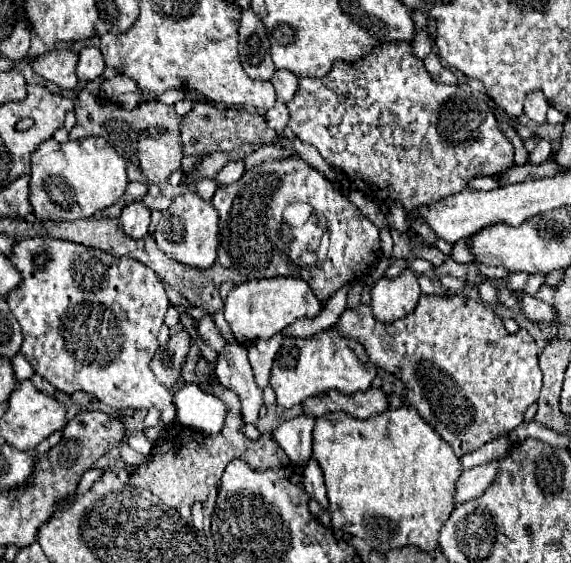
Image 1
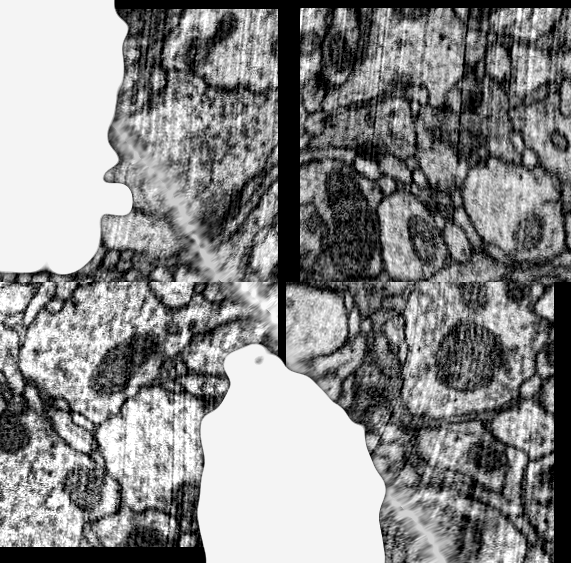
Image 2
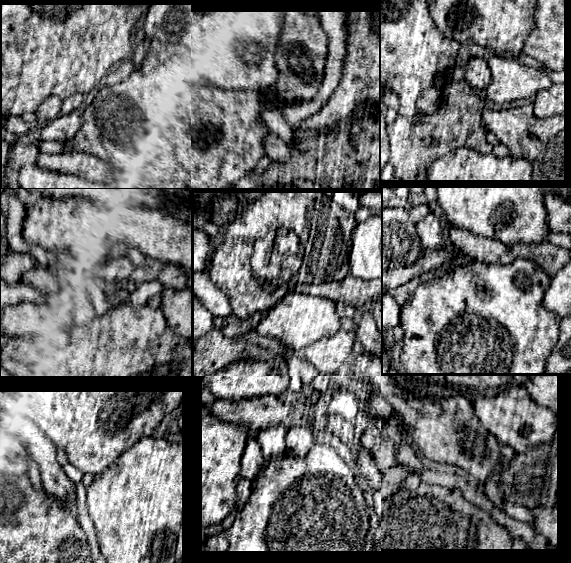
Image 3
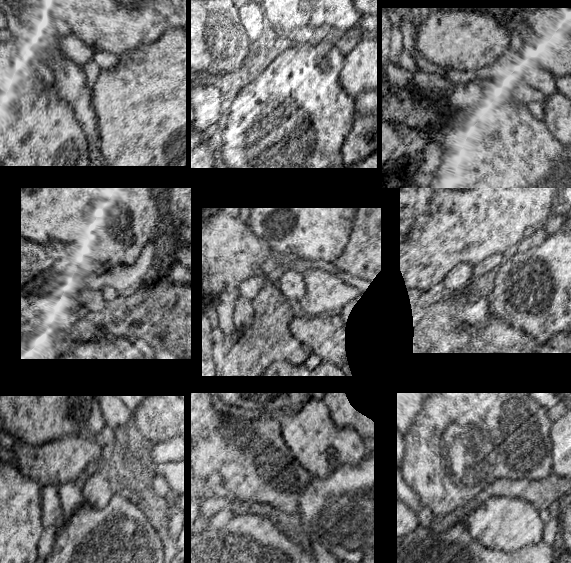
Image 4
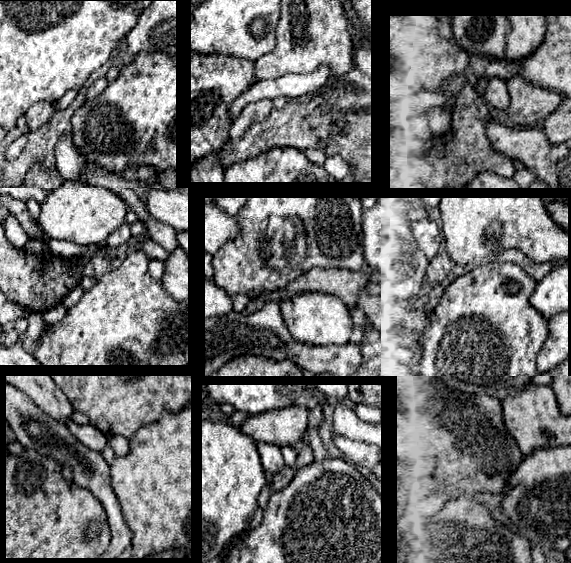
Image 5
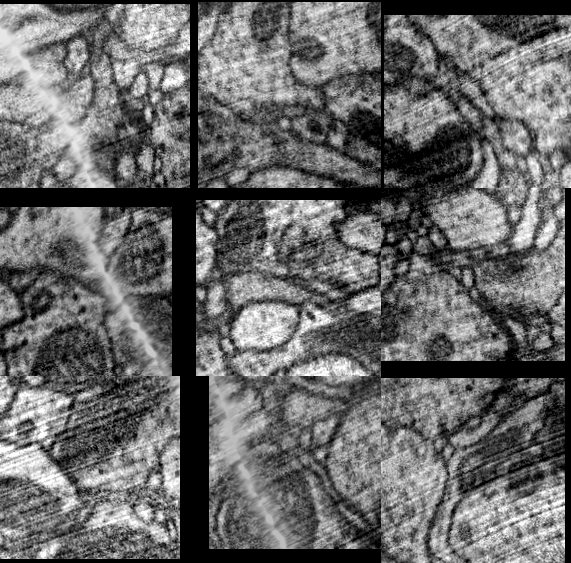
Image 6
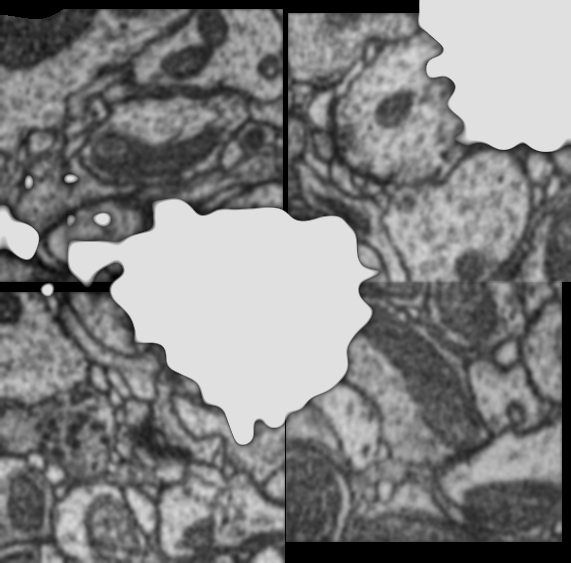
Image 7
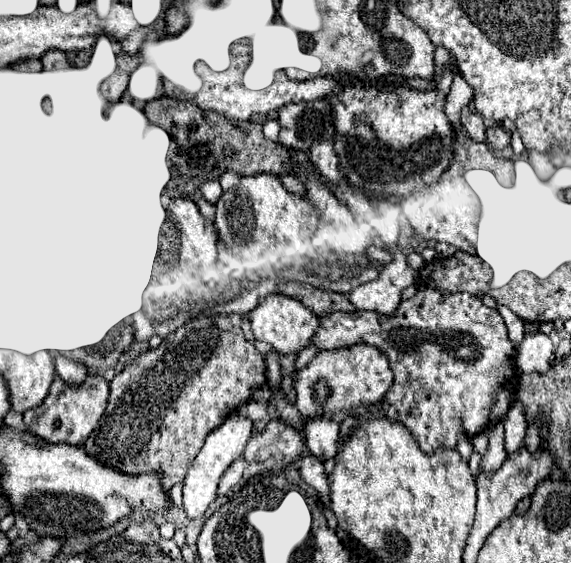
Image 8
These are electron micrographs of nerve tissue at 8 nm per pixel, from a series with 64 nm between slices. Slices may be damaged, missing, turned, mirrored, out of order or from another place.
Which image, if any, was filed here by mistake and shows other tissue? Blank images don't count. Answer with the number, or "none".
none

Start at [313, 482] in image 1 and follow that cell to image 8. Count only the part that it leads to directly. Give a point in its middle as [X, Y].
[322, 438]

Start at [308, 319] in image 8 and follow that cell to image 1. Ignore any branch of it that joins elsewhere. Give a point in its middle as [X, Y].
[261, 308]

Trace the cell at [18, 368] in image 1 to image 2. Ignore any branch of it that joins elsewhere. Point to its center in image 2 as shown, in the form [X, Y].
[530, 390]

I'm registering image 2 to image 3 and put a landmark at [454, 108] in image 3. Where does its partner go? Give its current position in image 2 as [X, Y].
[480, 105]

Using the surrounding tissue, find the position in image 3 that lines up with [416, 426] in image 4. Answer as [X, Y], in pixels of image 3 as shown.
[233, 234]

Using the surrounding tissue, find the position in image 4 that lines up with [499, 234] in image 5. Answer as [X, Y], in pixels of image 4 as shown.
[310, 10]

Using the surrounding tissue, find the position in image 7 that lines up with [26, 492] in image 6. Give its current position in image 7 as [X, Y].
[515, 489]

